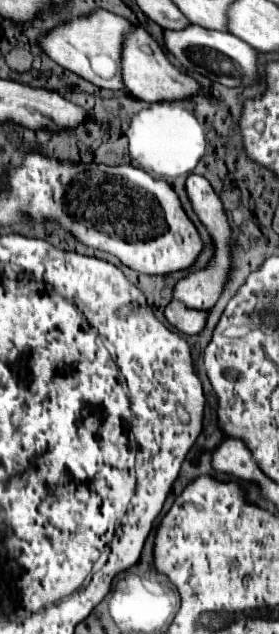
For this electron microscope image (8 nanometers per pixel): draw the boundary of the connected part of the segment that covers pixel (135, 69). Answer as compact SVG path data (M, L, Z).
M132 27L130 35L126 37L126 49L122 53L122 77L124 77L124 83L130 95L134 95L136 99L148 101L148 103L182 101L182 99L190 99L202 93L202 85L188 73L180 71L170 61L170 55L142 27Z

